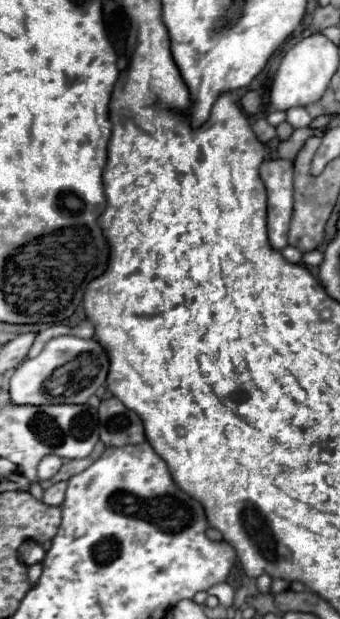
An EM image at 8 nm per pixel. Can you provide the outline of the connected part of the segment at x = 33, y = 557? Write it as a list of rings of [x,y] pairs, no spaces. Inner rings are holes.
[[[25,541],[21,547],[19,547],[19,559],[23,565],[35,565],[35,563],[41,563],[45,557],[45,551],[39,543],[35,541]]]

